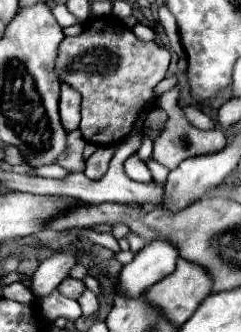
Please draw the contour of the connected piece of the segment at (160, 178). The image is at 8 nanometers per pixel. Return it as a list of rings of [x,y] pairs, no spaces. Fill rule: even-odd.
[[[152,158],[146,162],[146,165],[152,173],[153,180],[158,184],[165,184],[170,170],[166,169],[166,167],[160,165]]]

